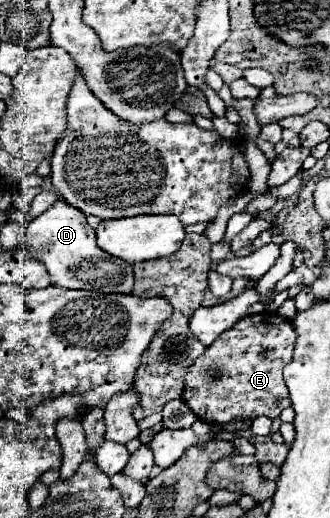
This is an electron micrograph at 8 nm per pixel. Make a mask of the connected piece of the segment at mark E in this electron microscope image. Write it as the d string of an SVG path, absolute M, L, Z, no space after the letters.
M268 311L246 315L232 329L224 331L218 341L194 361L184 379L182 399L198 419L210 425L252 421L260 415L276 419L286 407L290 407L282 369L292 361L294 343L296 333L286 317Z

